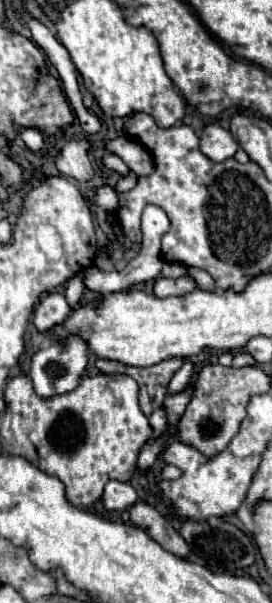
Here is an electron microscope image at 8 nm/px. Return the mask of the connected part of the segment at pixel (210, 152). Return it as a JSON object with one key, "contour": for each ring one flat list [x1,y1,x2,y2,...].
{"contour":[[208,124,208,126,204,126,204,130,200,134,200,150,210,160,222,162,222,160,234,156,234,152,238,150,238,144,228,130,224,130,218,124]]}

